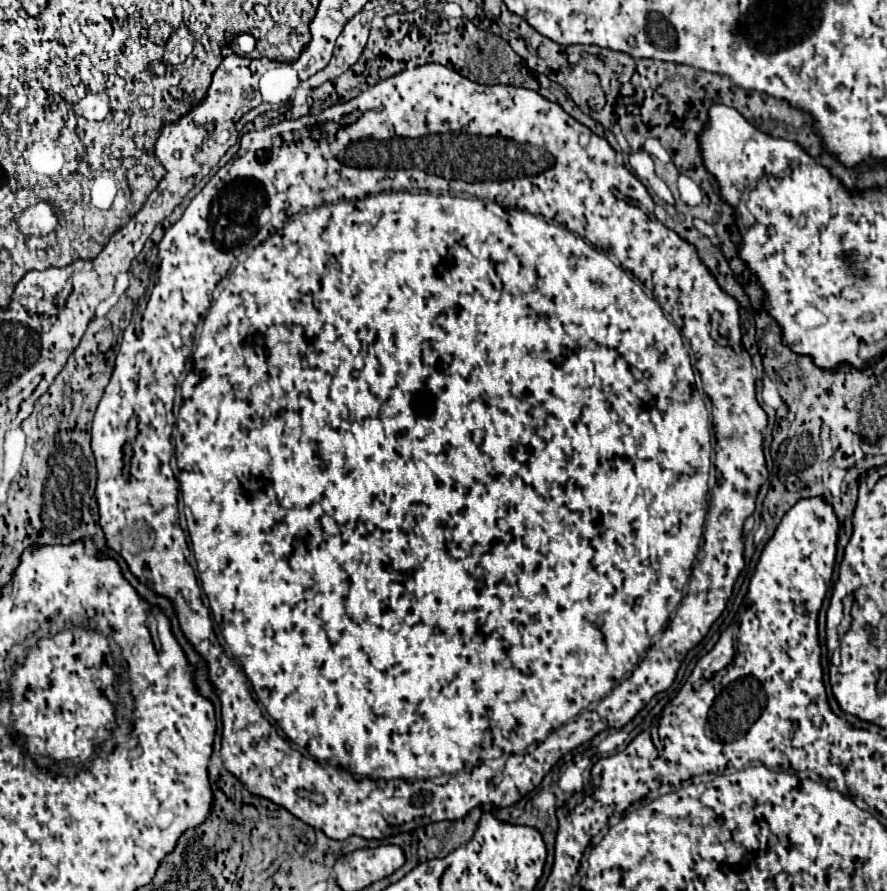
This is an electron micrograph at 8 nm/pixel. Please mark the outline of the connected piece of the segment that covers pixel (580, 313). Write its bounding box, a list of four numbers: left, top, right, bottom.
[91,63,769,841]

